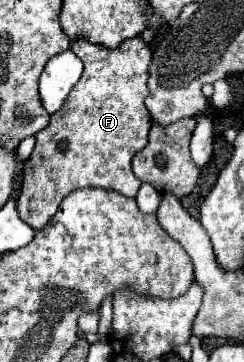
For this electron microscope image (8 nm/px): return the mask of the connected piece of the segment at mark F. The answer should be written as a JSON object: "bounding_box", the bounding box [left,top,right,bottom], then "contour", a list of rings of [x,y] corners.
{"bounding_box":[17,36,151,230],"contour":[[[135,36],[119,48],[107,50],[81,38],[71,42],[71,50],[85,66],[83,74],[61,110],[51,114],[49,126],[37,132],[37,144],[25,172],[27,180],[17,198],[17,212],[33,230],[41,230],[55,216],[63,198],[77,188],[105,188],[135,198],[141,186],[131,170],[131,158],[147,144],[151,128],[151,116],[143,104],[149,92],[149,46]]]}

